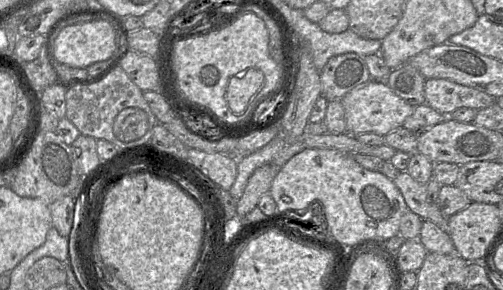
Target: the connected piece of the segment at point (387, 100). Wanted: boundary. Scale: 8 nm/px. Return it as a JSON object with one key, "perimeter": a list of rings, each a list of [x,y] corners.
{"perimeter":[[[372,79],[348,92],[342,97],[341,102],[345,110],[347,133],[352,135],[375,133],[385,136],[392,130],[402,127],[405,119],[415,108],[396,95],[385,81]]]}

